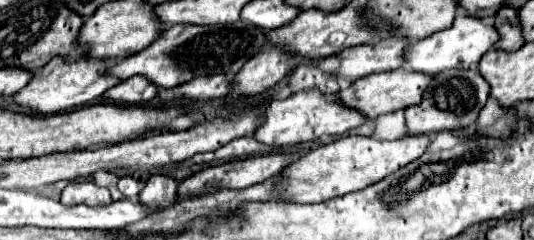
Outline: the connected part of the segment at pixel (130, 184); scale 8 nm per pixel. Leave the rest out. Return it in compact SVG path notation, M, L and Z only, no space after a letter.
M122 176L122 178L118 180L118 190L120 190L126 198L136 200L136 198L138 198L138 192L140 192L140 184L138 184L138 180L134 180L132 176Z

